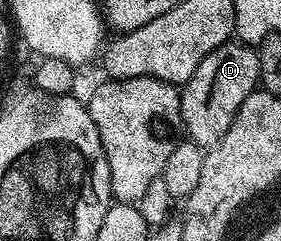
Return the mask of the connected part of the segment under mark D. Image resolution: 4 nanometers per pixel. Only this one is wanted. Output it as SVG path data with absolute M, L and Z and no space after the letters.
M227 43L216 47L212 55L196 67L192 79L181 86L180 111L182 112L182 129L189 140L197 145L209 147L216 144L232 127L240 103L248 99L259 88L258 54L245 43Z

